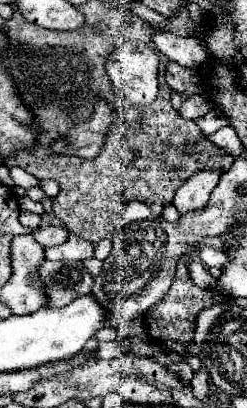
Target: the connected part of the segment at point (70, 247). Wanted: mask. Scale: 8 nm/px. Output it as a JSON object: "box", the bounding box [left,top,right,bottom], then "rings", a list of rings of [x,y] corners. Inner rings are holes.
{"box":[46,234,94,260],"rings":[[[70,234],[64,244],[46,248],[46,260],[86,260],[94,256],[94,246],[76,234]]]}

